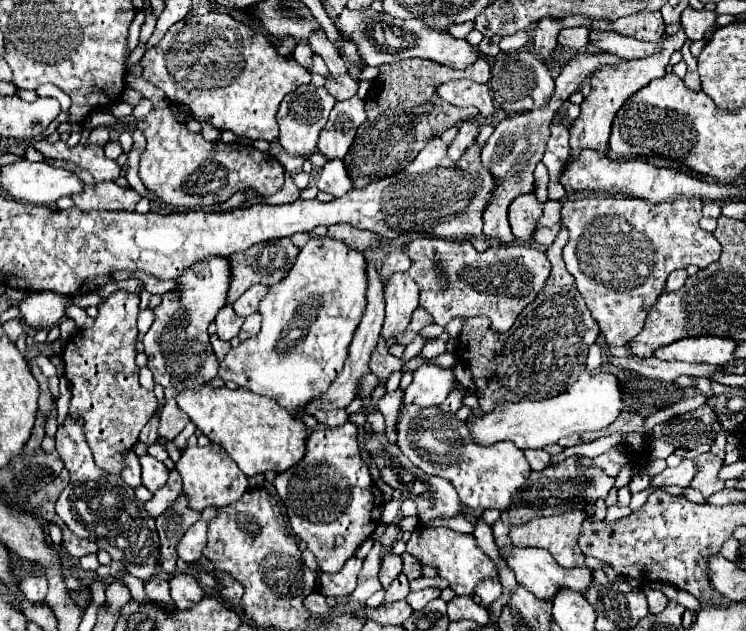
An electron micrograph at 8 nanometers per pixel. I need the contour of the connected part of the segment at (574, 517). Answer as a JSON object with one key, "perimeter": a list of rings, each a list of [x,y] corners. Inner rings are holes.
{"perimeter":[[[580,510],[568,512],[568,514],[558,514],[552,518],[536,518],[528,524],[512,528],[510,538],[518,548],[524,548],[524,546],[526,548],[528,546],[530,548],[546,548],[562,568],[580,568],[584,564],[584,554],[578,546],[578,536],[582,532],[584,520],[586,520],[586,512],[580,512]]]}

